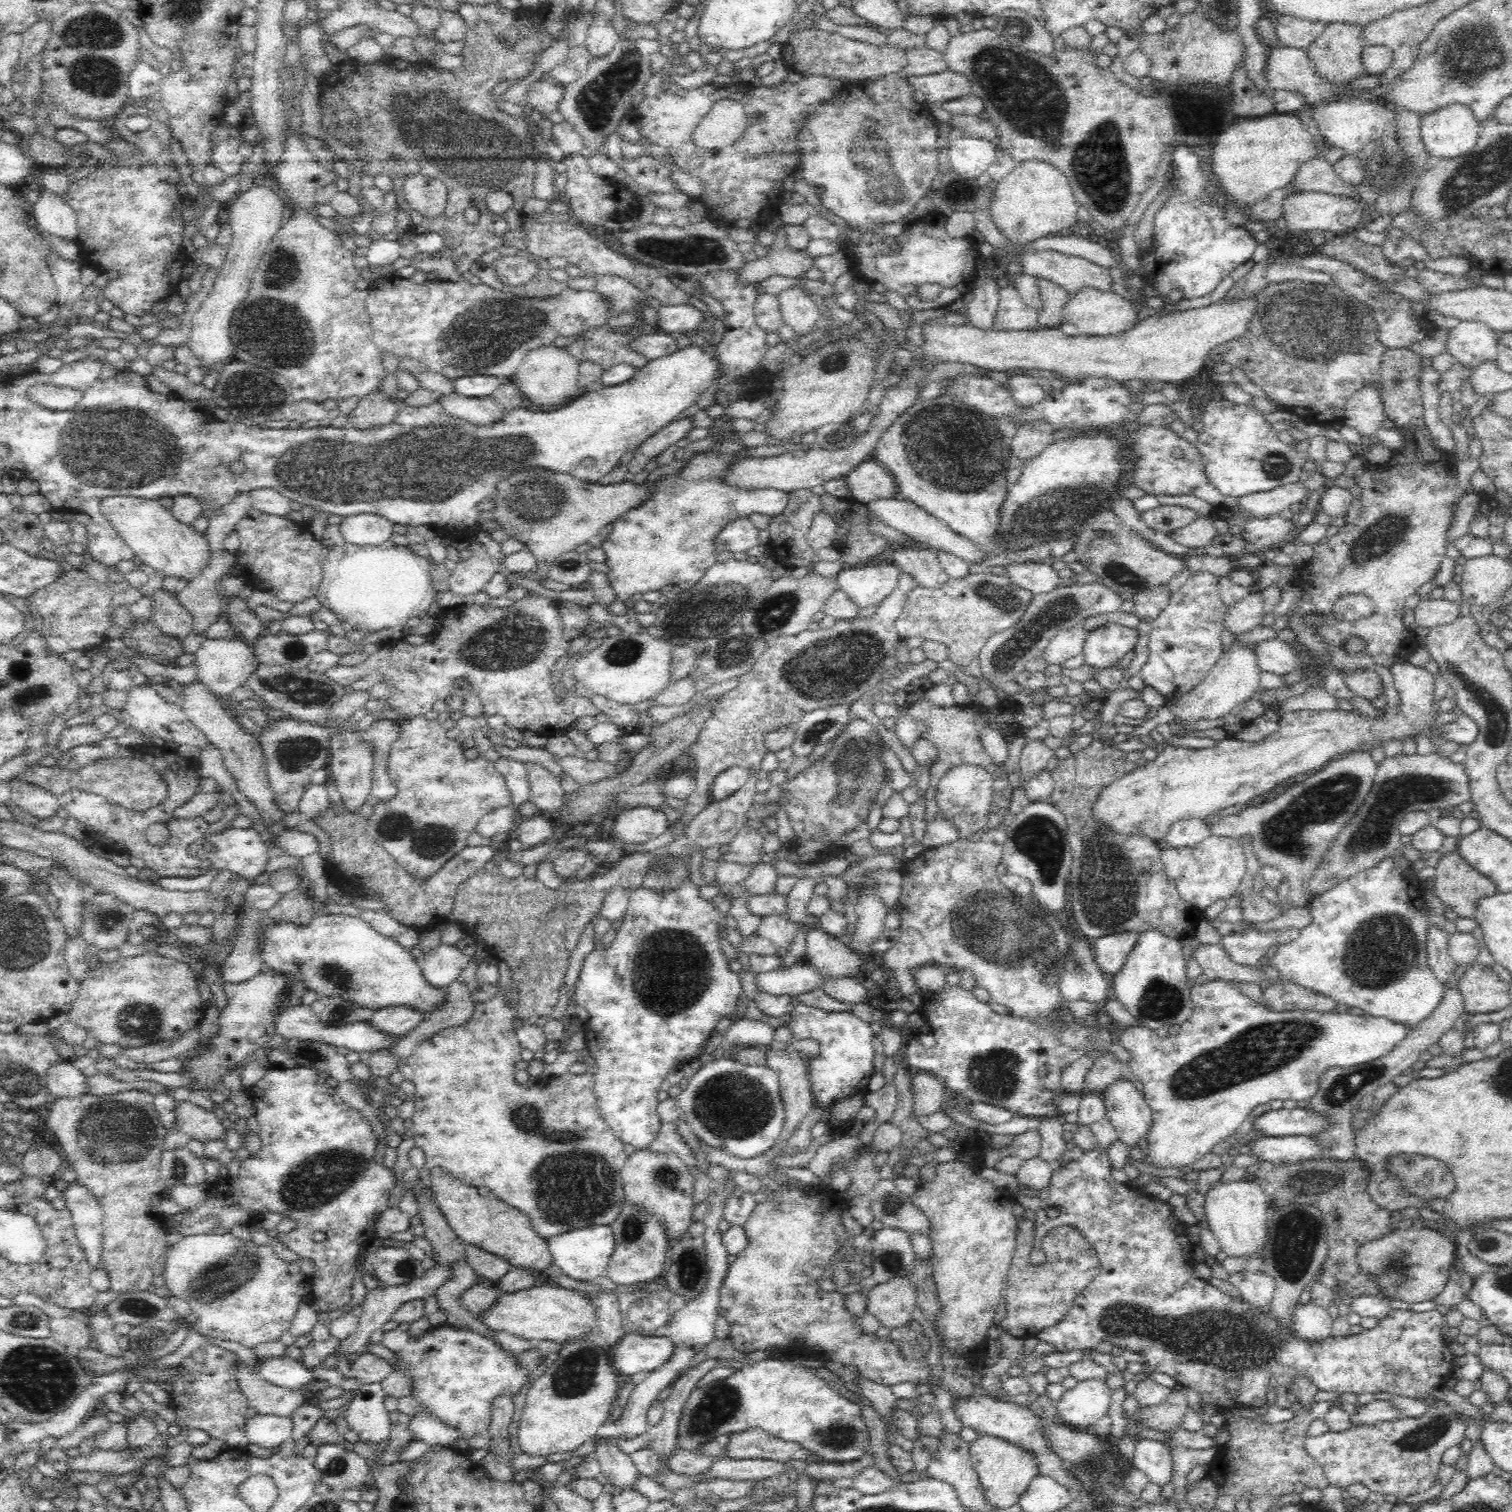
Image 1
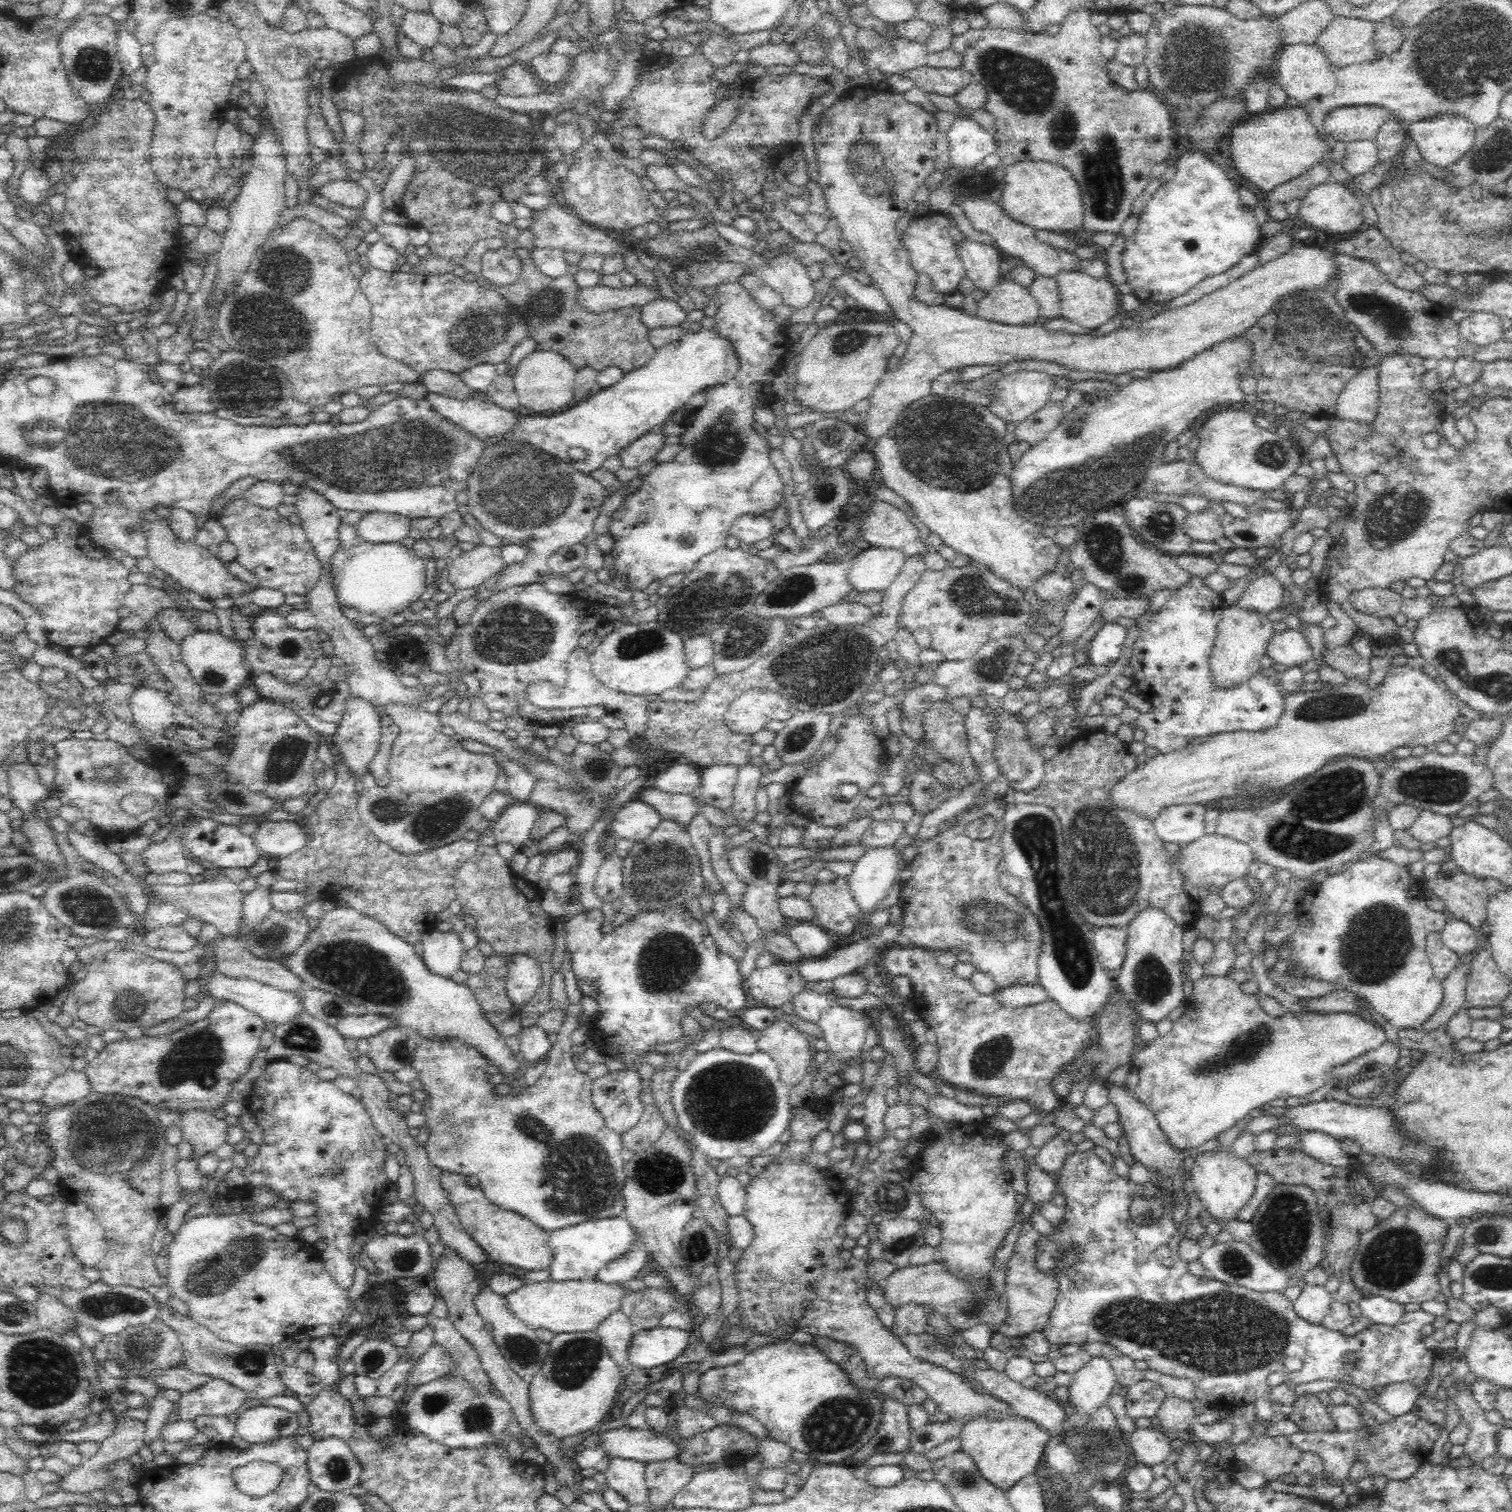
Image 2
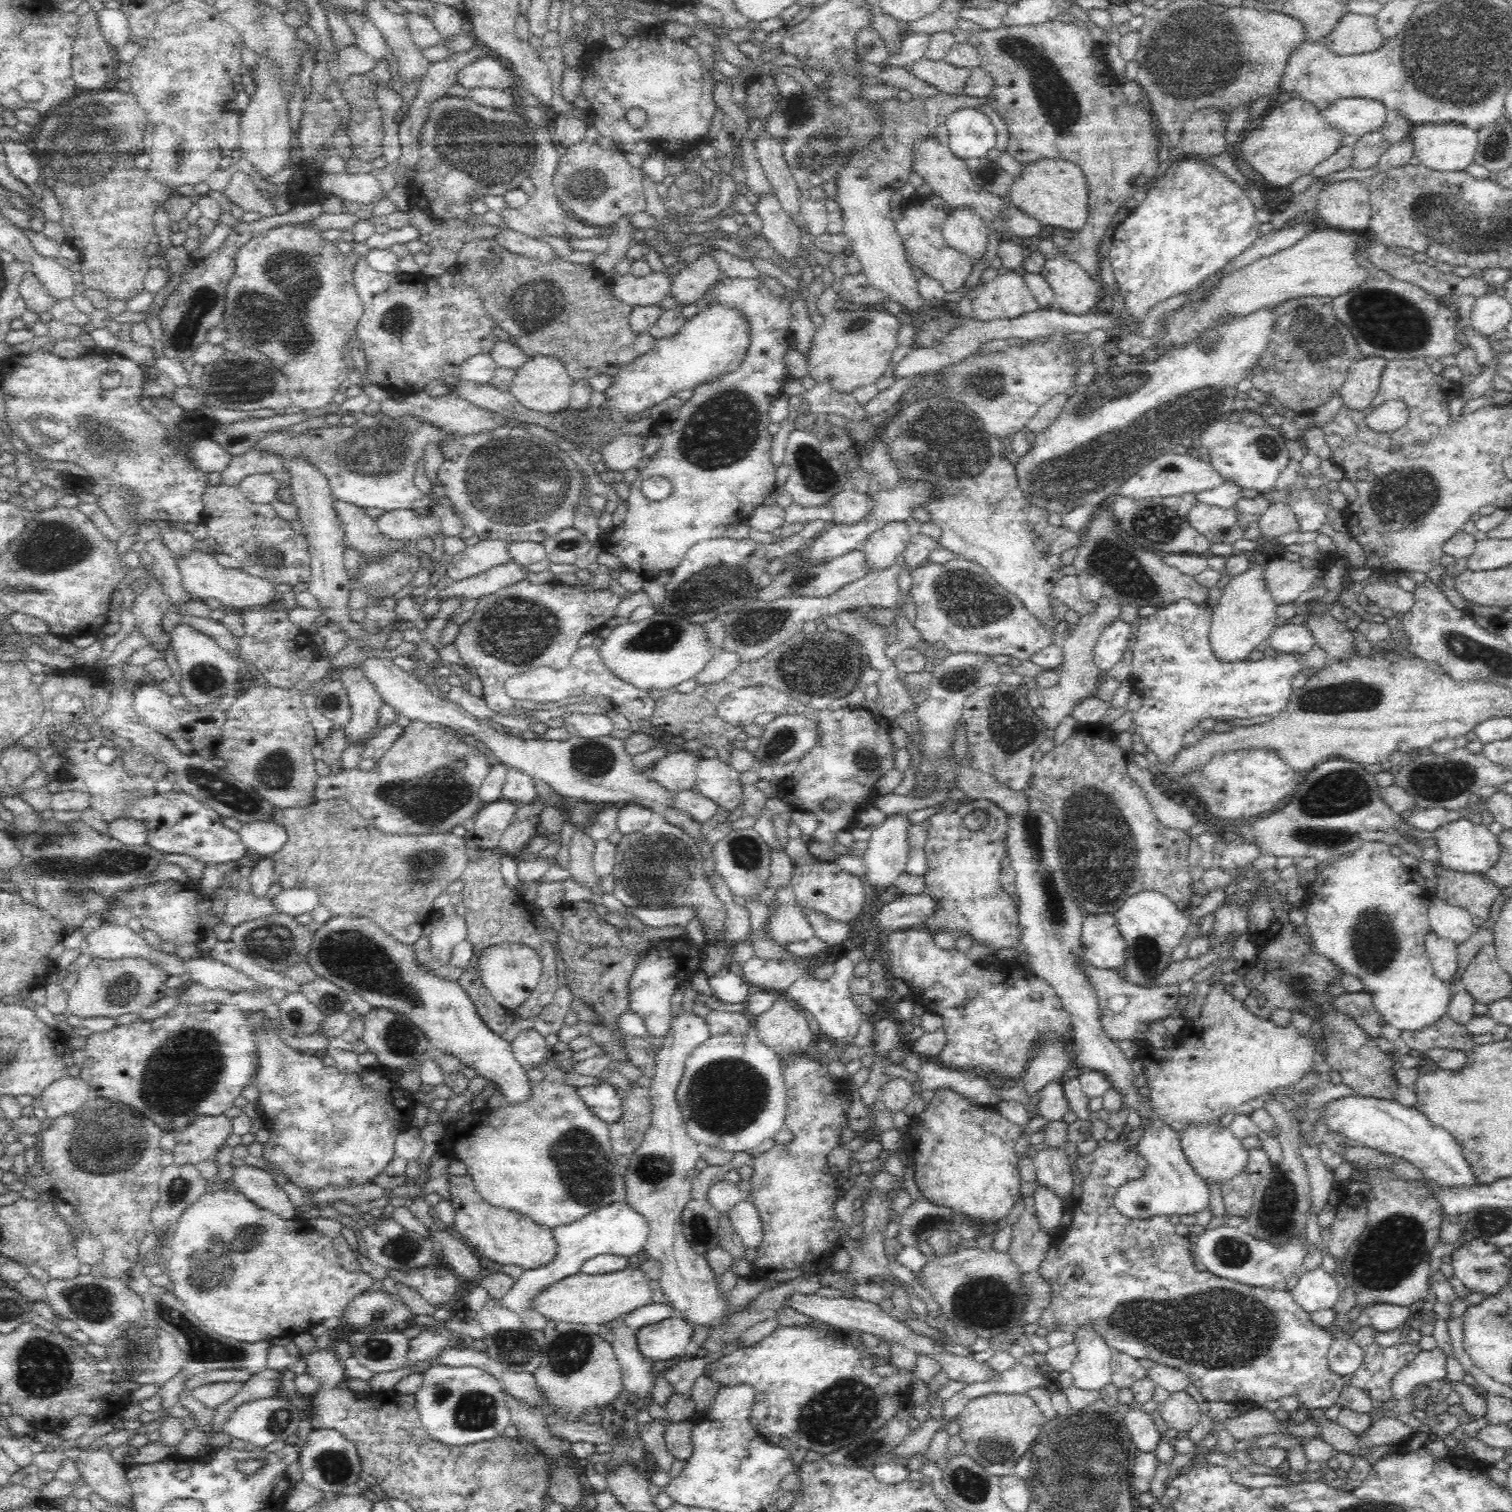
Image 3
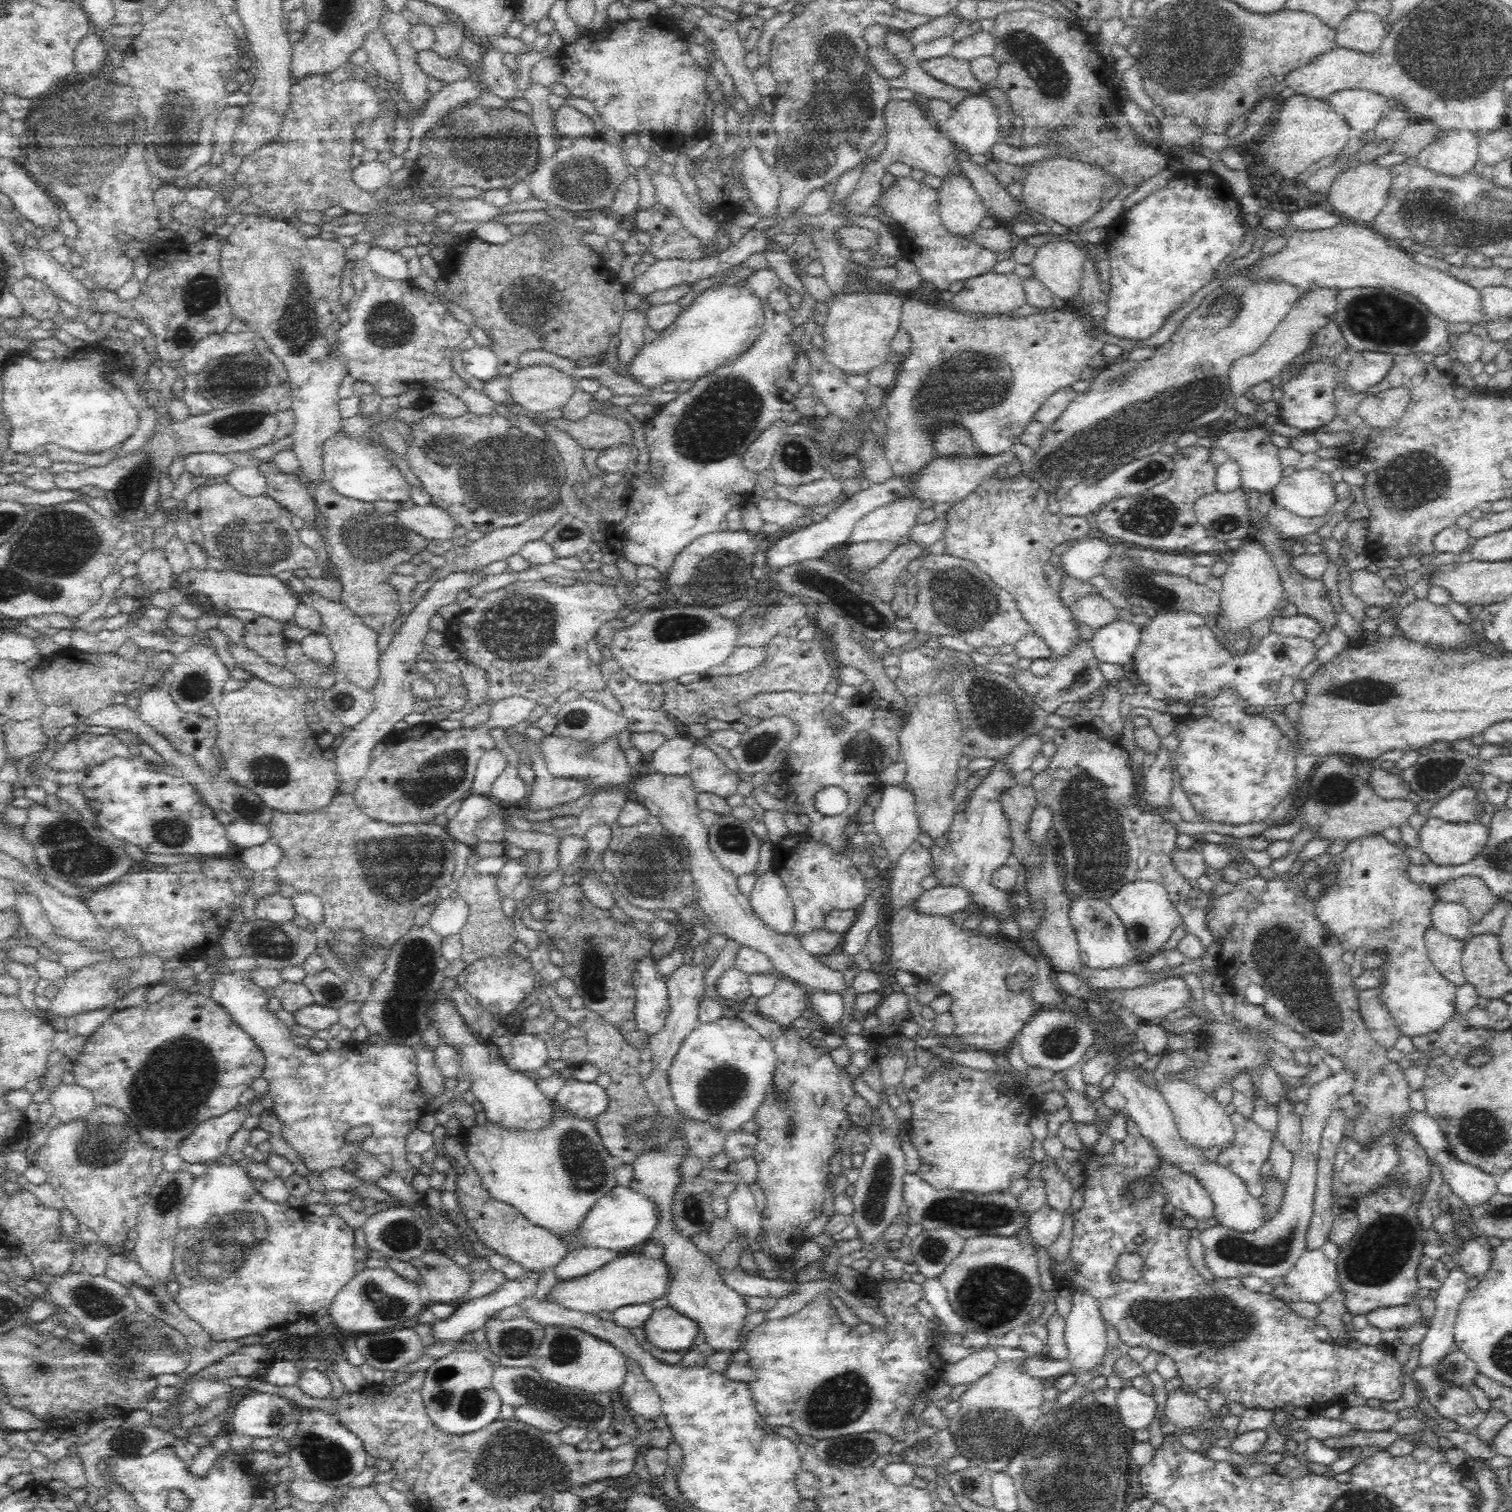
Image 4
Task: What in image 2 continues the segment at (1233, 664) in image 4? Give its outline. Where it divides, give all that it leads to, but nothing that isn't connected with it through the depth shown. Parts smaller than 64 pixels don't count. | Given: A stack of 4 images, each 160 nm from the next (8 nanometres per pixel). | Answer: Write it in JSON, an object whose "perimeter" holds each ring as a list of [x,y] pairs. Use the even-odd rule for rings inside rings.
{"perimeter":[[[1192,576],[1190,578],[1190,583],[1184,589],[1181,589],[1178,593],[1172,594],[1171,598],[1166,602],[1164,606],[1160,608],[1153,616],[1150,618],[1151,622],[1148,622],[1146,629],[1142,631],[1138,640],[1134,642],[1134,648],[1132,648],[1132,658],[1130,658],[1130,665],[1127,668],[1132,674],[1133,684],[1138,686],[1139,693],[1148,701],[1150,704],[1150,712],[1140,713],[1138,718],[1135,720],[1135,728],[1138,731],[1138,738],[1142,740],[1146,747],[1156,748],[1160,754],[1166,754],[1174,752],[1174,750],[1180,750],[1193,743],[1195,738],[1205,737],[1222,734],[1231,731],[1260,731],[1266,730],[1267,727],[1274,726],[1278,722],[1280,715],[1283,713],[1285,699],[1284,692],[1282,692],[1282,687],[1278,684],[1276,678],[1272,676],[1266,676],[1262,672],[1256,671],[1254,675],[1250,678],[1242,681],[1240,683],[1235,683],[1228,687],[1219,687],[1214,679],[1213,672],[1209,668],[1209,658],[1212,654],[1212,648],[1214,648],[1214,640],[1216,639],[1216,630],[1218,629],[1218,622],[1222,620],[1223,607],[1226,606],[1221,595],[1212,591],[1204,585],[1203,577]]]}

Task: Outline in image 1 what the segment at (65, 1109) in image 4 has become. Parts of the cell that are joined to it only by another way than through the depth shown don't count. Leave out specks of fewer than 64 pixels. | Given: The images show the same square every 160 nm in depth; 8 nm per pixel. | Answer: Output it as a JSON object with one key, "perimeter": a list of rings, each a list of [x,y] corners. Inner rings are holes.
{"perimeter":[[[71,1062],[50,1067],[47,1074],[50,1097],[56,1099],[77,1098],[88,1093],[87,1077]]]}

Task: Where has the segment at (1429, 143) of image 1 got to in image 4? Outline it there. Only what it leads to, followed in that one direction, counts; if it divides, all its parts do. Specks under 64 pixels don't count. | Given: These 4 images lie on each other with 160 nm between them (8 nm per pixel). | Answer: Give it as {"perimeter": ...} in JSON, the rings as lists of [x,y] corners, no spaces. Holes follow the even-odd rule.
{"perimeter":[[[1448,131],[1438,141],[1428,144],[1418,155],[1417,166],[1431,173],[1440,174],[1447,178],[1462,179],[1474,172],[1474,164],[1479,160],[1478,135],[1470,131]]]}

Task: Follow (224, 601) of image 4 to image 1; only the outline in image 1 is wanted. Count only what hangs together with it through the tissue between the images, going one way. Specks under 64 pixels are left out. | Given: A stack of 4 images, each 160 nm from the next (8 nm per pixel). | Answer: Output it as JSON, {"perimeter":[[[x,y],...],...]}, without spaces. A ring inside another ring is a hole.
{"perimeter":[[[133,496],[106,497],[102,499],[100,511],[106,517],[106,520],[112,523],[116,533],[122,537],[122,540],[134,551],[146,566],[154,568],[157,573],[166,576],[176,576],[176,578],[184,578],[184,580],[193,581],[197,576],[202,574],[202,570],[208,566],[210,562],[210,546],[206,536],[195,531],[192,525],[182,524],[178,522],[171,509],[166,509],[158,503],[158,500],[146,500],[142,498],[134,498]]]}

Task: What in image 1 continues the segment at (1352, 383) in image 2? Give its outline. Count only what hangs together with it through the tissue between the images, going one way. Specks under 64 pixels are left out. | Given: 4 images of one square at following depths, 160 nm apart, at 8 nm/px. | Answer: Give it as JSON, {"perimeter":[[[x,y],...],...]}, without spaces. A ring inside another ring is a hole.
{"perimeter":[[[1366,382],[1346,400],[1340,421],[1366,440],[1387,424],[1383,408],[1379,388]]]}

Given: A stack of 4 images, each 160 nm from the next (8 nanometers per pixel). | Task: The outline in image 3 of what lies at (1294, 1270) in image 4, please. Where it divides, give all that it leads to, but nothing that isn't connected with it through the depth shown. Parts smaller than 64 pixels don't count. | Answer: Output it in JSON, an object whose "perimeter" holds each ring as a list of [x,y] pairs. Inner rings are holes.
{"perimeter":[[[1322,1265],[1303,1268],[1298,1284],[1291,1288],[1291,1295],[1298,1306],[1308,1314],[1315,1310],[1330,1310],[1337,1301],[1339,1292],[1334,1275],[1328,1274]]]}

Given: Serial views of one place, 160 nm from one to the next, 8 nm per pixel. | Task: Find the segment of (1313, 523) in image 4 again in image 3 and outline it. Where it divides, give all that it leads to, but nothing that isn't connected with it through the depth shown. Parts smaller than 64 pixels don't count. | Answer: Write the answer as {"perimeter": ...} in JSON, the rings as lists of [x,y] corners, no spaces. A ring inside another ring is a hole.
{"perimeter":[[[1282,500],[1271,504],[1259,515],[1258,528],[1265,537],[1278,537],[1288,532],[1300,532],[1300,523],[1296,515]]]}

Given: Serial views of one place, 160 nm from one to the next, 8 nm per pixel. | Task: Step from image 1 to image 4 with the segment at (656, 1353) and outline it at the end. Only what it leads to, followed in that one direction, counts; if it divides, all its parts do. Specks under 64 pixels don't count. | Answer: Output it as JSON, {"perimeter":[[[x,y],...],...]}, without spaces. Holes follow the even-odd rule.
{"perimeter":[[[670,1304],[664,1308],[654,1309],[643,1329],[653,1346],[681,1353],[694,1346],[692,1340],[699,1331],[698,1323],[693,1318],[680,1314]]]}

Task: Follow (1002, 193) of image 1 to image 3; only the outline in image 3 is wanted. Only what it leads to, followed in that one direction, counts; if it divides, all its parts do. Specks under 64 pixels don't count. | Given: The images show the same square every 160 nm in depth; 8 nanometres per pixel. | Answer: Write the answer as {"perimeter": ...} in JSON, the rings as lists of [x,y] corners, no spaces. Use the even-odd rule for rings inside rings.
{"perimeter":[[[1049,159],[1024,165],[1016,178],[1012,178],[1010,201],[1040,225],[1080,230],[1089,214],[1089,184],[1081,168],[1061,159]]]}

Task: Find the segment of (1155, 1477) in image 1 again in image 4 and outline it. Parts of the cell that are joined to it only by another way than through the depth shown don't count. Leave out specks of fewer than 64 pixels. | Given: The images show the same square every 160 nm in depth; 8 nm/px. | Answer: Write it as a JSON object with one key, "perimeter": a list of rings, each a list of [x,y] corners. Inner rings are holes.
{"perimeter":[[[1134,1385],[1124,1386],[1118,1392],[1116,1406],[1122,1424],[1132,1431],[1148,1428],[1157,1408],[1153,1395],[1144,1394]]]}

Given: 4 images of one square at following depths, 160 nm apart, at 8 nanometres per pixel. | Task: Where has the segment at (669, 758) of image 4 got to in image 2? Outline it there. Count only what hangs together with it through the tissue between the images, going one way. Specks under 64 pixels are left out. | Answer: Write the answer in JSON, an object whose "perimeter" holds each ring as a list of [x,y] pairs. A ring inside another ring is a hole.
{"perimeter":[[[671,758],[671,764],[652,781],[658,790],[670,794],[698,793],[701,771],[698,766],[682,758]]]}

